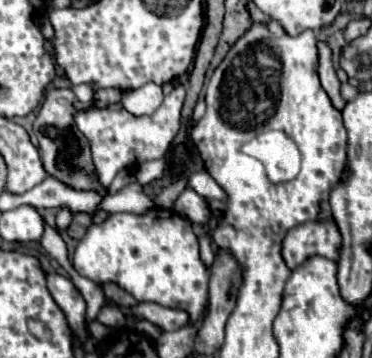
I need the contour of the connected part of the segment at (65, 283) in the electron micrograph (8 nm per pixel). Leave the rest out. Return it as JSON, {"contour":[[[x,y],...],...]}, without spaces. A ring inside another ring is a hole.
{"contour":[[[49,274],[47,276],[47,288],[53,296],[53,300],[59,304],[59,308],[65,312],[65,318],[69,322],[69,328],[73,334],[85,342],[85,300],[81,298],[79,290],[73,286],[73,282],[61,274]]]}

